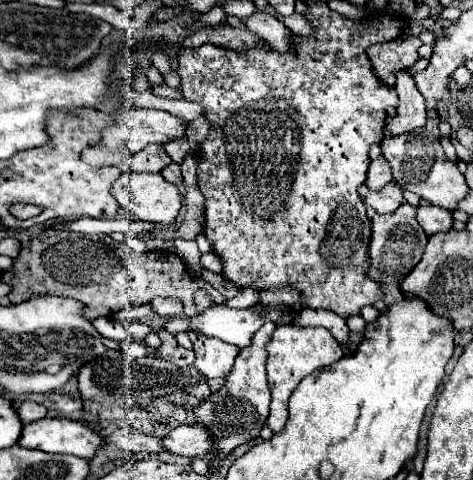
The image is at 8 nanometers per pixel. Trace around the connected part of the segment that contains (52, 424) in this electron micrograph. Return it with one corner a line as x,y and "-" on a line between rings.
44,417
22,427
20,447
46,453
66,453
82,459
92,459
102,447
102,437
90,425
74,423
62,417

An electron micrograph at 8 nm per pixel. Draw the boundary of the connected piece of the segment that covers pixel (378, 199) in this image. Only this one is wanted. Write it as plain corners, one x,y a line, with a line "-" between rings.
390,181
386,187
382,187
380,191
370,191
364,197
364,203
372,209
376,209
376,213
394,213
402,203
402,187
398,187
396,181

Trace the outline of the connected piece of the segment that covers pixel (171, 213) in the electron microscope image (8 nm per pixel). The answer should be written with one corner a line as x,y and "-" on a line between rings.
124,173
112,187
114,197
126,209
130,215
134,215
140,221
154,223
160,227
170,227
174,225
180,207
182,207
182,195
178,187
170,181
166,181
160,173

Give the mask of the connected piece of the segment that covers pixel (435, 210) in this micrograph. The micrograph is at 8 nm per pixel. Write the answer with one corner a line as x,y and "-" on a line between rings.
420,205
416,219
418,219
420,227
426,231
426,235
450,231
452,223
454,223
454,217
450,211
442,209
442,207
434,207
434,205

